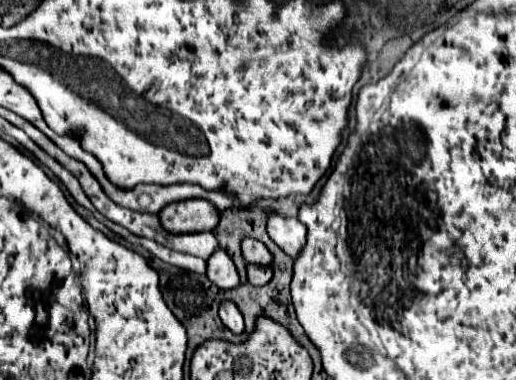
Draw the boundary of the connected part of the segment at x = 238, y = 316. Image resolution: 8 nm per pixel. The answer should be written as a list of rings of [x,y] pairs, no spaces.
[[[222,299],[222,307],[218,307],[218,315],[222,319],[222,323],[232,331],[232,333],[242,333],[244,331],[244,319],[242,313],[238,311],[238,307],[234,307],[234,303],[230,303],[228,299]]]

